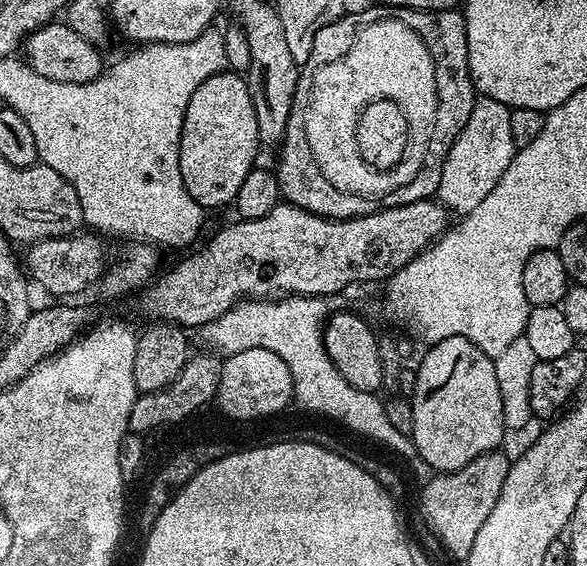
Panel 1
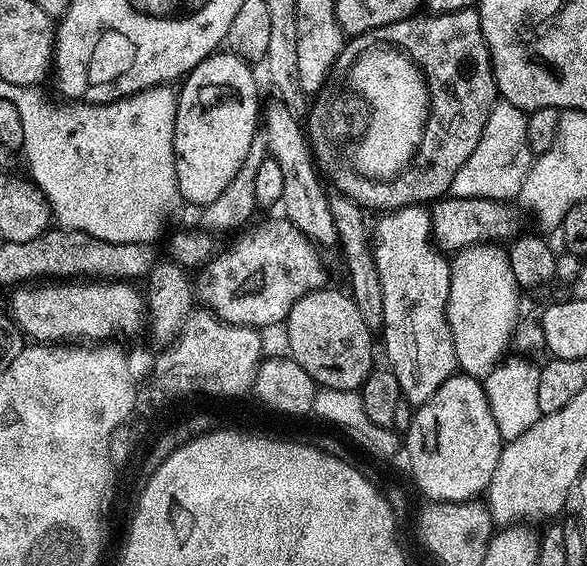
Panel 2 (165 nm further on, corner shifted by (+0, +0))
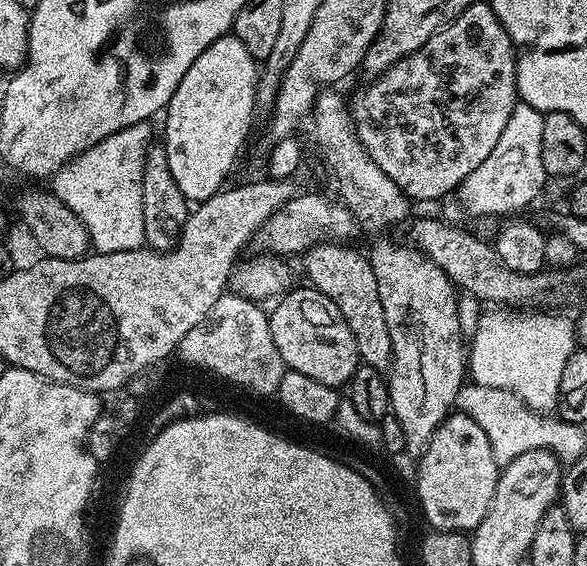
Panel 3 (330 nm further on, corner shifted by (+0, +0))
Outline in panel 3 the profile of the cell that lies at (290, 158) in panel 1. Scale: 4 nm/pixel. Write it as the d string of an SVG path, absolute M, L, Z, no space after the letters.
M473 2L458 19L434 33L419 52L402 58L371 83L350 104L359 141L378 168L409 201L440 200L451 192L453 195L460 183L486 162L490 150L494 150L498 143L502 129L518 102L516 49L489 4Z

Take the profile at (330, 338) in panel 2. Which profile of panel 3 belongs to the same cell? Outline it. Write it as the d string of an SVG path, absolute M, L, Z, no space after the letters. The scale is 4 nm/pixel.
M311 286L303 287L293 287L275 301L276 309L271 309L268 318L270 338L274 338L278 354L282 354L285 365L291 371L339 389L351 381L362 363L354 334L346 318L342 318L338 306L334 306L326 294Z

